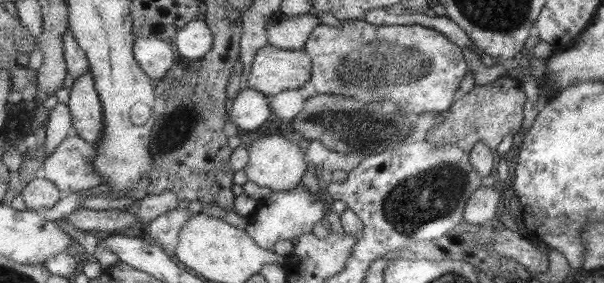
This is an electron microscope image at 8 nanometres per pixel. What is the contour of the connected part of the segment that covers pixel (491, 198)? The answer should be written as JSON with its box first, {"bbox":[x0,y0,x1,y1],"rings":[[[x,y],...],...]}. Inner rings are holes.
{"bbox":[463,187,502,225],"rings":[[[479,187],[471,194],[470,201],[467,202],[463,222],[471,223],[471,225],[490,223],[490,220],[499,214],[502,199],[502,193],[494,187]]]}

